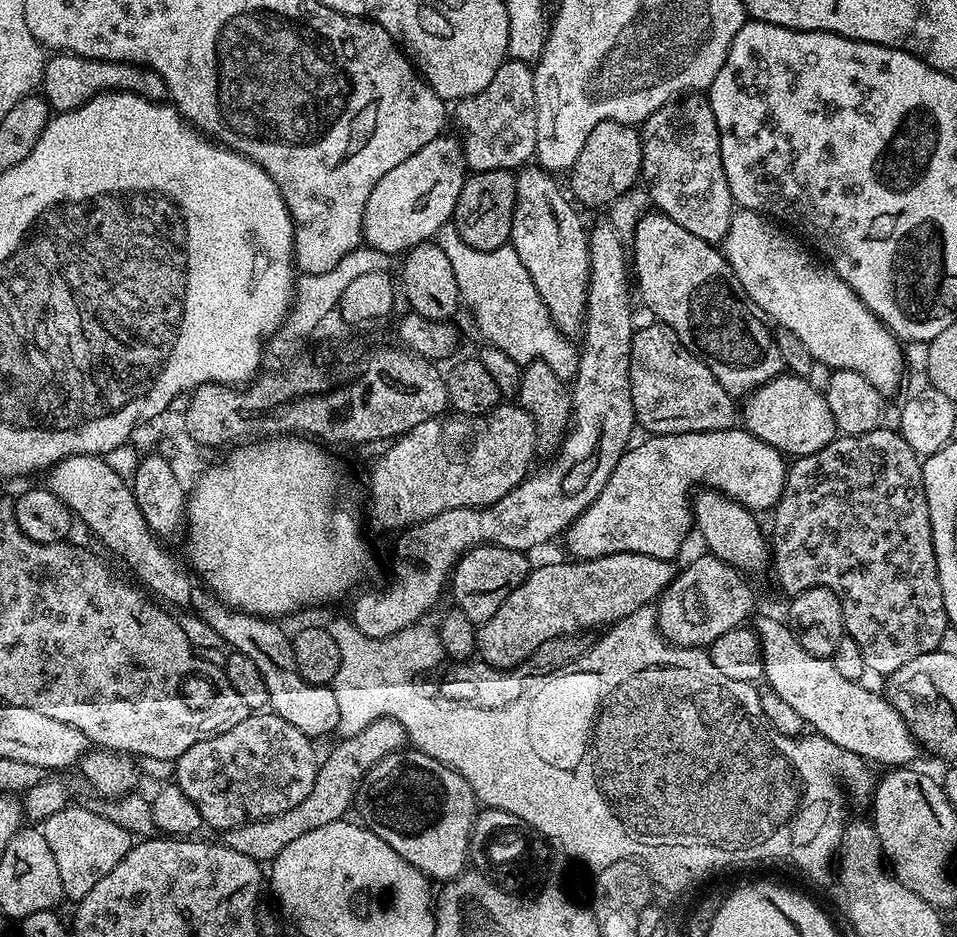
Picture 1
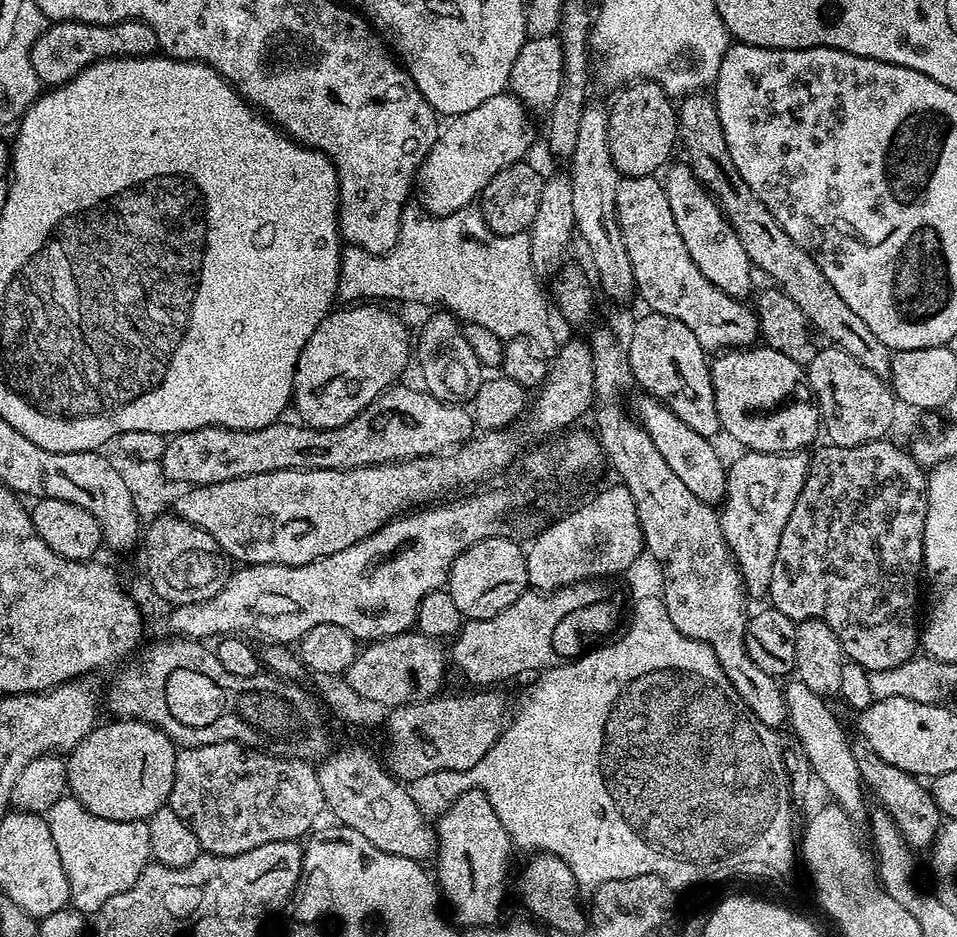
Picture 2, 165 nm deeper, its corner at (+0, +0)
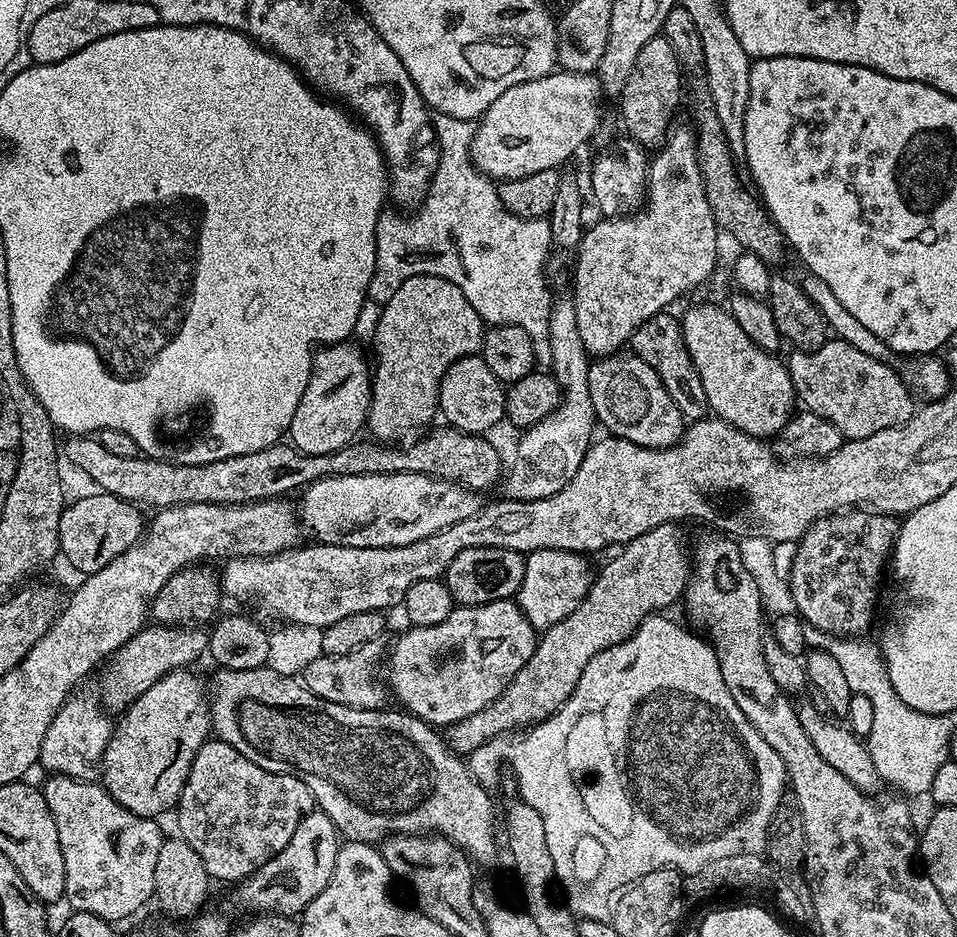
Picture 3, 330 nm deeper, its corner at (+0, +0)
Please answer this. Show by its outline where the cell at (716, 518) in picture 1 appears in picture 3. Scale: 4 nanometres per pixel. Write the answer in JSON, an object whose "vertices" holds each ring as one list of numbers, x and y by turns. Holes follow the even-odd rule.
{"vertices":[[613,354,593,359,588,366,590,382,590,402,596,411,596,419,601,425,608,427,613,436,621,436,623,440,634,442,647,448,669,448,684,437,686,421,678,406,670,398,668,391,662,386,658,374,642,358,635,354]]}

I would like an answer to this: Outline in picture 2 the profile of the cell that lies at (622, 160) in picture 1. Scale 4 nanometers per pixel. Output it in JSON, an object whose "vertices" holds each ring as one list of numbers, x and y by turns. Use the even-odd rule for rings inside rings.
{"vertices":[[649,80,633,82,621,87,617,92,620,93,617,94,616,101,613,102,608,112,608,145,610,146,610,158,617,173,621,177,650,176,659,173,659,168,663,169,673,159,671,158,672,147,677,147,678,144,678,108,673,97,664,92,662,86]]}

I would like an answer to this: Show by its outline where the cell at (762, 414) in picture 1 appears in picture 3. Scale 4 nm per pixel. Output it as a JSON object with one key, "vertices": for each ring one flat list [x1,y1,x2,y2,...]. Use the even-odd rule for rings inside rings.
{"vertices":[[696,304,693,308,686,309,680,320,680,332,684,336,686,350,698,370,698,378,702,378,702,390,706,390,709,409,719,419,746,434,761,438,775,437,784,429,788,419,794,415,798,397,785,361,779,360,779,355,763,352,758,346,754,346,754,342,746,338,742,326,734,322,732,313,721,305,719,308,716,304]]}

